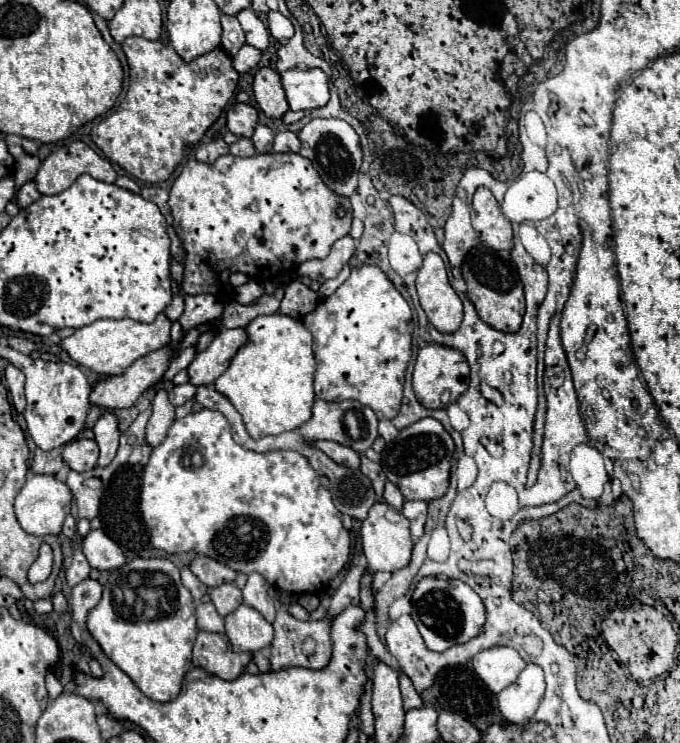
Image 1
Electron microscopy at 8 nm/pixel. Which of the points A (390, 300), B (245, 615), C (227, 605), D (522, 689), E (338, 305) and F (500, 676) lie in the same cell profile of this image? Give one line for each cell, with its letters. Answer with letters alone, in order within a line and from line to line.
A E
B
C
D
F

